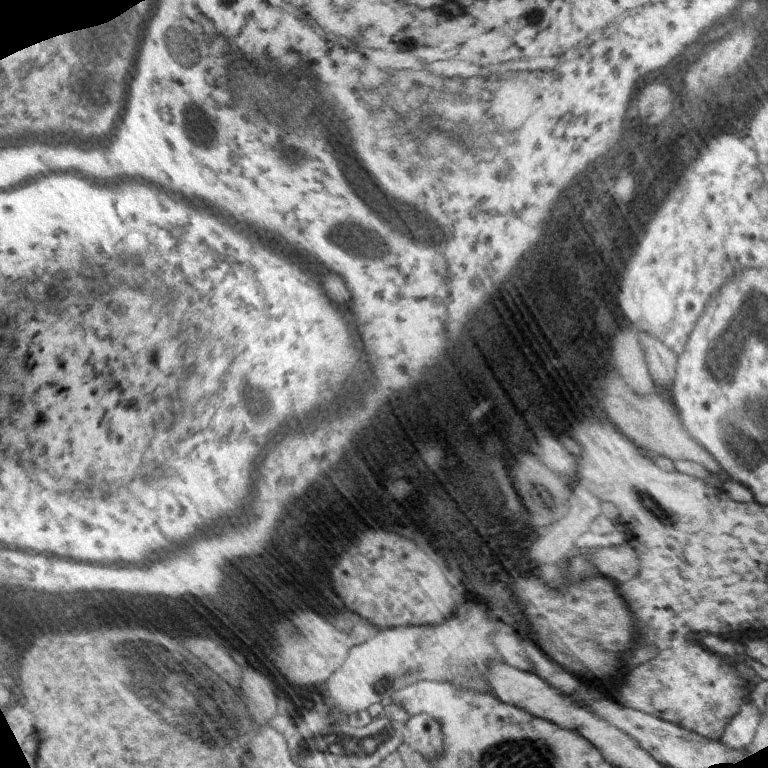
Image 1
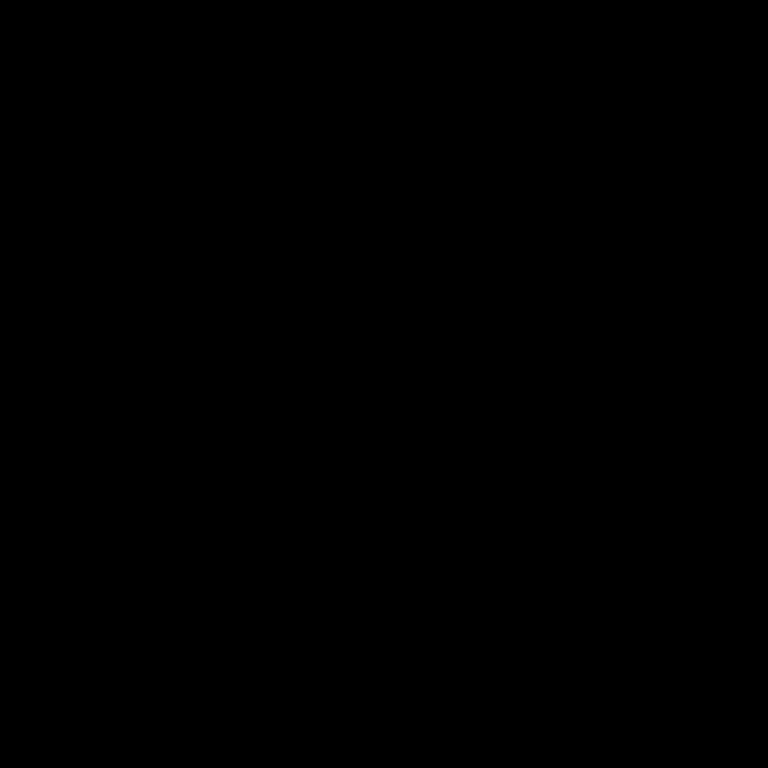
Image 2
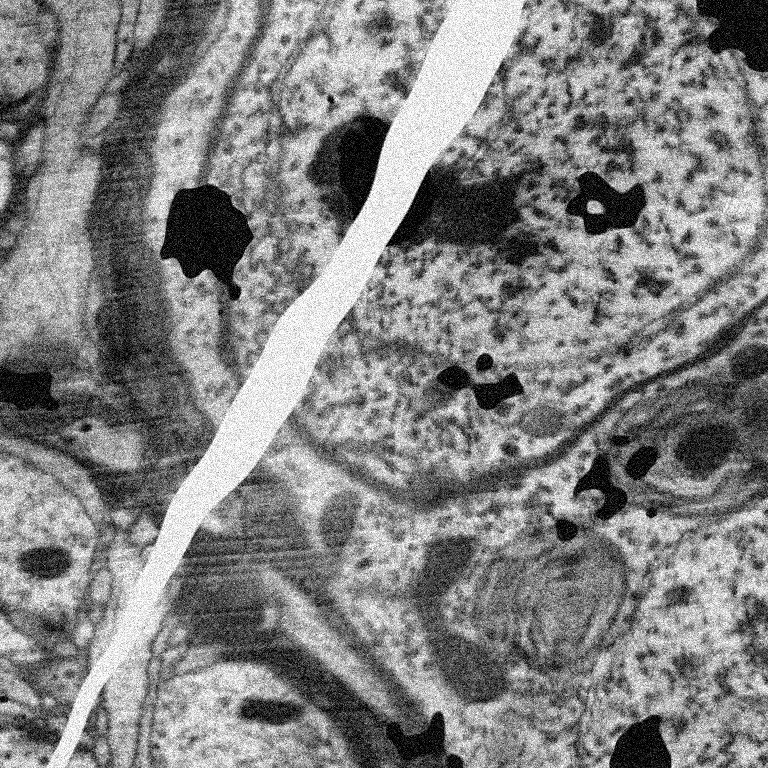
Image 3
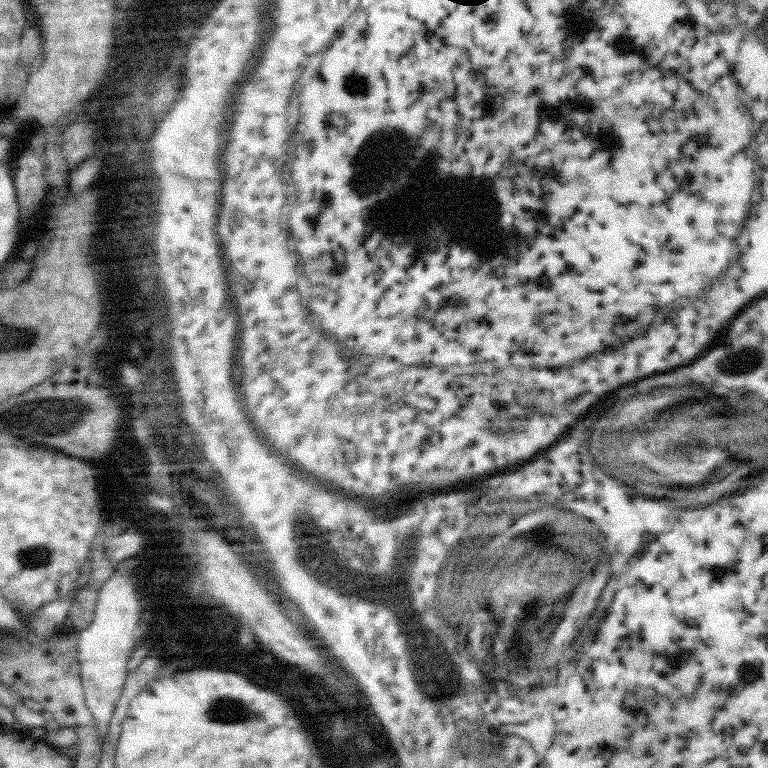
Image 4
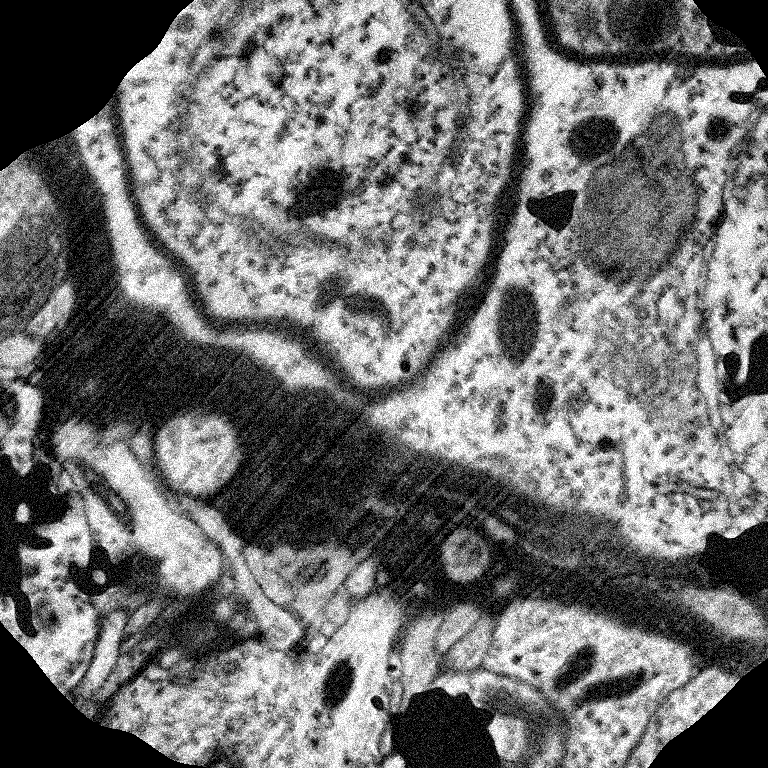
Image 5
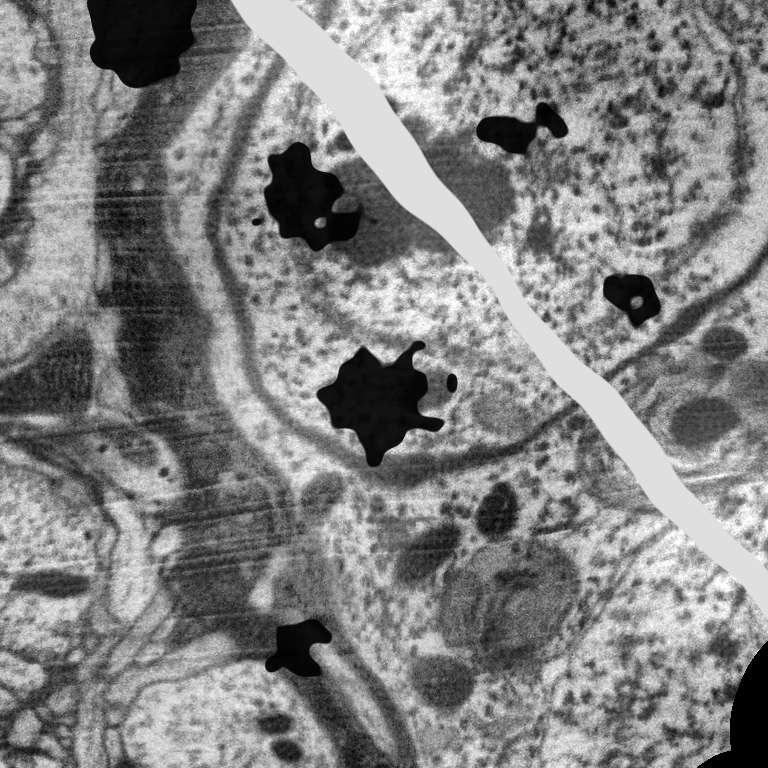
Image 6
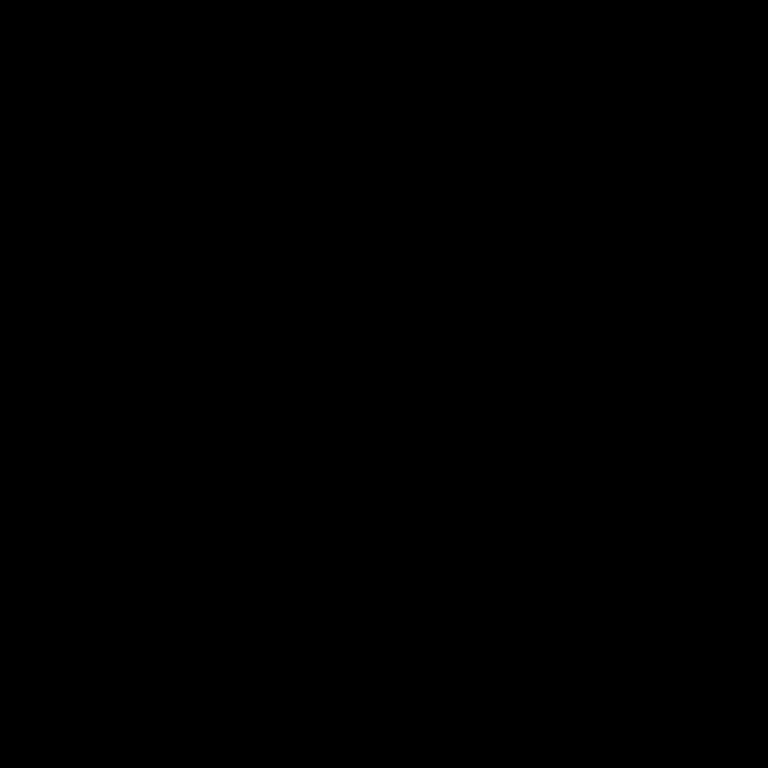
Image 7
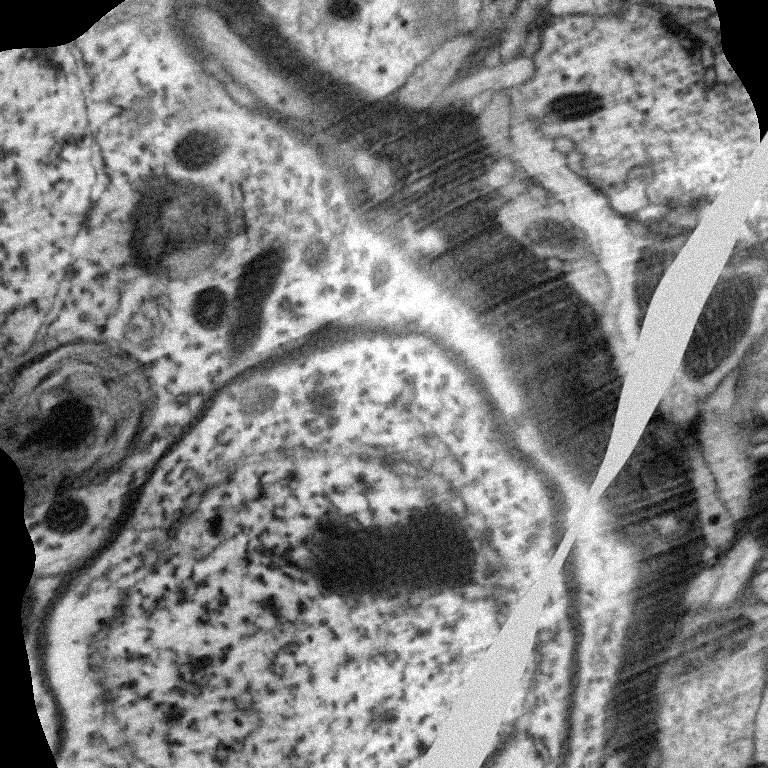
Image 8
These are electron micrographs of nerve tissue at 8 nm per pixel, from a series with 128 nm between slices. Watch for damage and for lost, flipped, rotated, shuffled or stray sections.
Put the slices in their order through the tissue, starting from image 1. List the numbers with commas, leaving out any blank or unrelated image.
1, 5, 8, 6, 3, 4

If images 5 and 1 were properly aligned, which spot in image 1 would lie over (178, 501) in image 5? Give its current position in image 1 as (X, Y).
(435, 609)

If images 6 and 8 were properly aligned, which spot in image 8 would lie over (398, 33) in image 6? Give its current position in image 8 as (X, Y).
(519, 705)

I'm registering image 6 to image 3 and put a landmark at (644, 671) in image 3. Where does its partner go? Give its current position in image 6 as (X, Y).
(604, 671)

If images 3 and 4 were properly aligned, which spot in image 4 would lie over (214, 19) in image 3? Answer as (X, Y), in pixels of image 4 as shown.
(239, 23)

